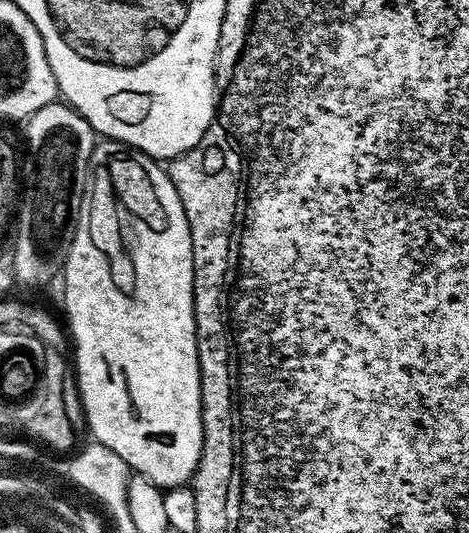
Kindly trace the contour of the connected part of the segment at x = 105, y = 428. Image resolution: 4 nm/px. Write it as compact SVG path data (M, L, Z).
M104 138L104 139L101 139L101 140L100 140L100 141L99 141L99 143L97 143L97 145L96 145L96 147L95 147L95 148L93 148L93 149L92 149L92 153L91 153L91 154L90 154L90 167L89 167L89 169L88 169L88 181L87 181L87 182L86 182L86 186L85 186L85 187L84 187L84 197L83 197L83 198L82 198L82 206L81 206L81 207L80 207L80 219L79 219L79 220L77 220L77 222L76 222L76 233L75 233L75 234L74 234L74 238L73 238L73 239L72 239L72 245L71 245L71 246L70 246L70 250L69 250L69 251L68 251L68 257L67 257L67 258L66 258L66 262L65 262L65 263L64 263L64 271L63 271L63 273L62 273L62 281L63 281L63 280L64 280L64 312L65 312L65 314L66 314L66 315L68 315L68 324L69 324L69 325L68 325L68 324L67 324L67 327L68 327L68 328L69 328L69 329L70 329L70 340L71 340L71 343L72 343L72 344L73 344L73 345L74 345L74 352L75 352L75 348L76 348L76 380L77 380L77 382L78 382L78 383L80 383L80 400L81 400L81 402L82 402L82 403L84 403L84 416L85 416L85 418L86 418L86 419L88 419L88 428L89 428L89 430L90 430L90 431L92 431L92 432L93 432L93 434L94 434L94 435L96 435L96 436L93 436L93 437L94 437L94 440L95 440L95 443L98 443L98 444L101 444L101 445L102 445L102 446L106 446L106 447L107 447L107 448L109 448L109 449L110 449L110 450L114 450L114 454L118 454L118 458L122 458L122 462L126 462L126 463L127 463L127 464L128 464L128 467L129 467L129 469L131 469L131 471L132 471L132 472L133 472L133 473L135 473L135 475L137 475L137 476L144 476L144 477L146 477L146 479L147 479L147 480L149 480L149 481L150 481L150 482L154 482L154 483L155 483L155 484L157 484L157 486L159 486L159 488L161 488L161 490L167 490L167 489L169 489L169 488L178 488L178 487L181 487L181 486L184 486L184 485L187 485L187 484L188 484L188 483L189 483L189 481L191 481L191 480L192 480L192 479L193 479L193 477L195 477L195 474L196 474L196 467L197 467L197 466L198 466L198 462L199 462L199 461L200 461L200 455L201 455L201 454L202 454L202 446L203 446L203 445L204 445L204 441L205 441L205 438L204 438L204 423L203 423L203 422L202 422L202 418L201 418L201 417L200 417L200 359L199 359L199 358L198 358L198 346L197 346L197 345L196 345L196 315L195 315L195 314L194 314L194 298L193 298L193 297L192 297L192 283L193 283L193 282L194 282L194 262L193 262L193 261L192 261L192 235L191 235L191 234L190 234L190 226L189 226L189 225L188 225L188 219L187 219L187 218L186 218L186 210L185 210L185 209L184 209L184 207L183 207L183 206L182 206L182 202L181 202L181 201L180 201L180 199L179 199L179 198L178 198L178 190L177 190L177 189L176 189L176 187L175 187L175 186L174 186L174 182L173 182L173 181L172 181L172 179L171 179L171 178L170 178L170 177L168 177L168 174L167 174L167 171L165 171L165 169L164 169L164 168L163 168L163 167L161 167L161 165L160 165L160 164L159 164L159 163L157 163L157 161L155 161L155 160L153 160L153 159L152 159L152 157L150 157L150 156L147 156L147 154L146 154L146 153L144 153L144 152L140 152L140 151L139 151L139 150L137 150L137 149L136 149L136 148L131 148L131 147L130 147L130 146L129 146L129 145L128 145L128 144L119 144L119 142L117 142L117 140L109 140L109 139L107 139L107 138Z

